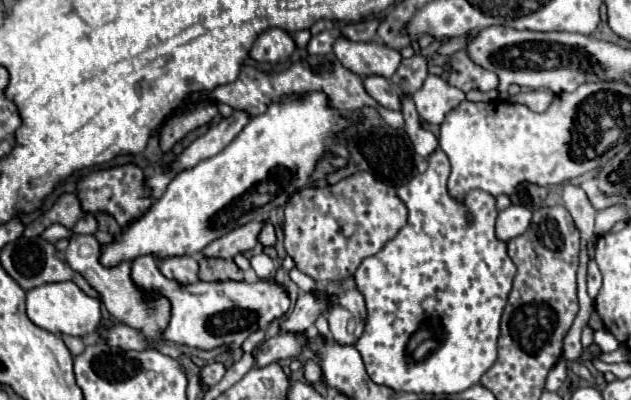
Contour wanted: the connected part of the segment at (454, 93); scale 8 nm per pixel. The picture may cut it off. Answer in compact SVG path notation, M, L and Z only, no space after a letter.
M428 76L422 84L422 88L412 96L418 116L422 122L426 124L442 124L444 116L460 106L466 98L464 92L460 92L458 88L450 86L442 76Z

